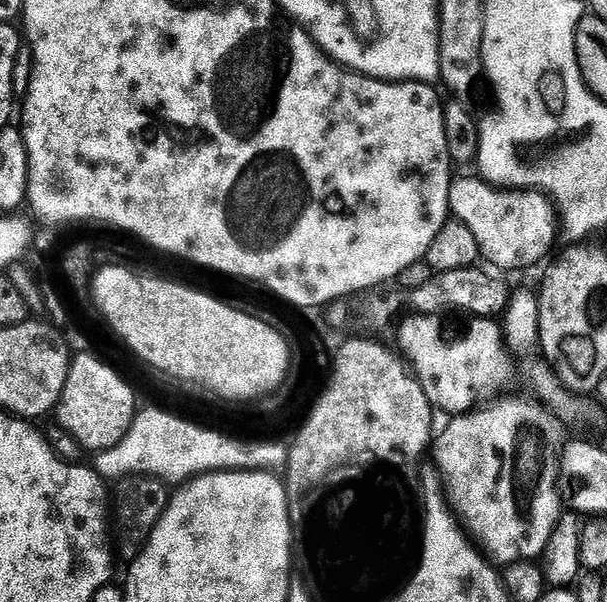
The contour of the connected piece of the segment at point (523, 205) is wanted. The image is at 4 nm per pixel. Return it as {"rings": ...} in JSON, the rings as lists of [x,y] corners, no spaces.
{"rings":[[[480,177],[454,178],[448,192],[452,218],[471,229],[475,241],[479,241],[481,259],[490,268],[510,273],[550,258],[549,250],[557,239],[557,231],[559,235],[559,215],[548,194],[532,189],[502,189]]]}

